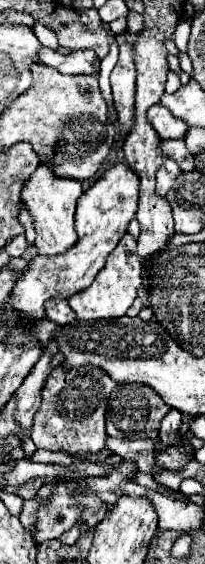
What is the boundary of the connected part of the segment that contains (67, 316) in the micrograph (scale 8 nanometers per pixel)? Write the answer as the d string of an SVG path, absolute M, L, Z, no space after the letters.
M49 299L45 303L45 311L47 311L47 317L51 321L55 321L57 325L67 325L67 323L75 321L73 311L71 311L71 307L69 307L69 303L65 299L59 299L59 301L51 301Z

